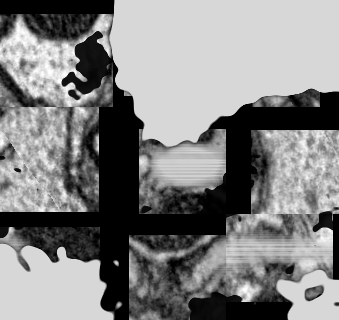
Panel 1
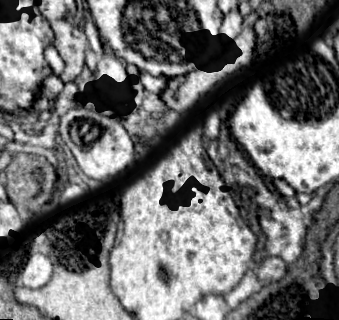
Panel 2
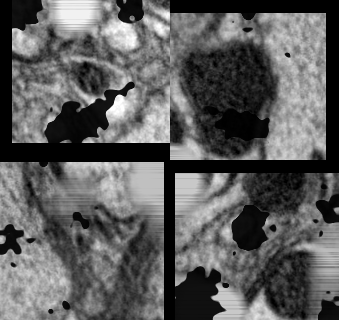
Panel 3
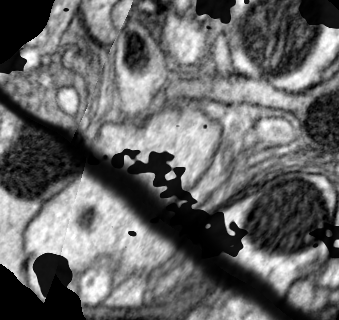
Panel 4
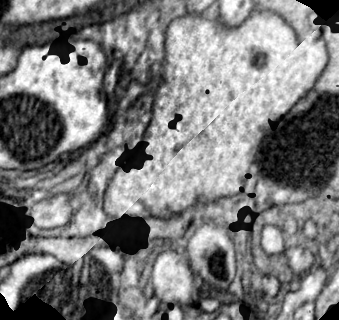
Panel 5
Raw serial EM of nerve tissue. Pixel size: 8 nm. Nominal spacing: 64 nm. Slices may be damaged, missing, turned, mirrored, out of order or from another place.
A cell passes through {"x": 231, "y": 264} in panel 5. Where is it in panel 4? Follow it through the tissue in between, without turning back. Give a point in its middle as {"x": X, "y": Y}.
{"x": 140, "y": 72}

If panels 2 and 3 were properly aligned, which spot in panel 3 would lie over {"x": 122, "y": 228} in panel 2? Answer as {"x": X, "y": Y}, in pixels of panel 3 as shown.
{"x": 275, "y": 112}

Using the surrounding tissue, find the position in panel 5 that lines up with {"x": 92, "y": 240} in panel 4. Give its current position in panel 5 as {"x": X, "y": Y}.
{"x": 247, "y": 39}

